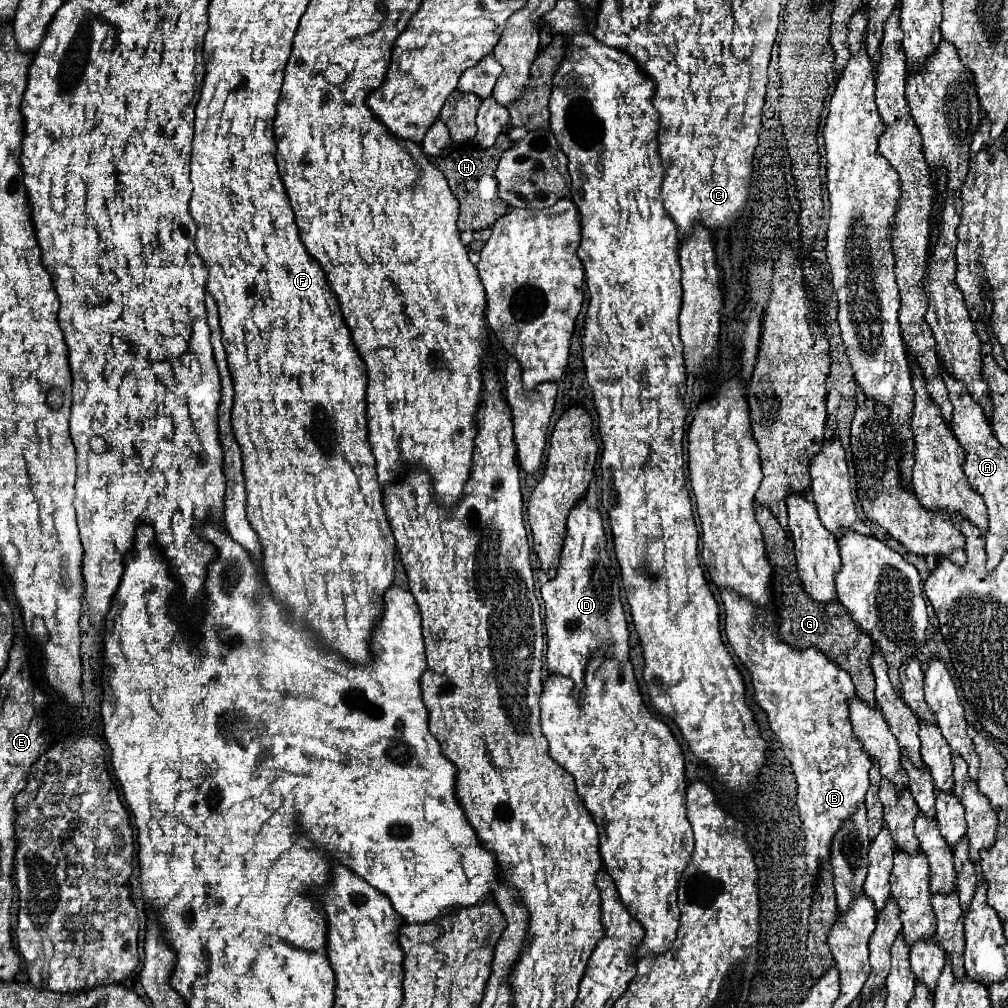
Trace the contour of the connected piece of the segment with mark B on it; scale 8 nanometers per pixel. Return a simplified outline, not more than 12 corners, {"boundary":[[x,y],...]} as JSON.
{"boundary":[[721,592],[725,632],[797,778],[815,880],[865,802],[851,676]]}

